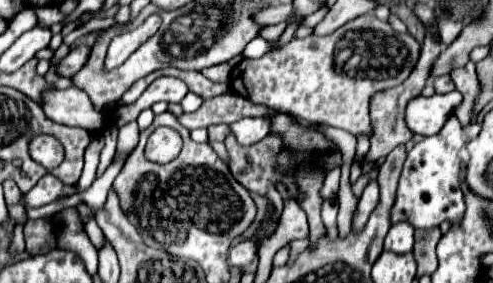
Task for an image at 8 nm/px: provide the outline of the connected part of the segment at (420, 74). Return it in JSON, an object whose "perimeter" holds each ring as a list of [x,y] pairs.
{"perimeter":[[[427,23],[425,25],[425,41],[421,43],[421,53],[419,53],[419,61],[415,65],[415,69],[411,71],[411,75],[397,87],[391,87],[391,89],[385,89],[377,95],[373,95],[373,101],[371,101],[371,115],[373,115],[373,135],[371,135],[371,149],[365,157],[365,161],[377,161],[379,157],[387,157],[397,145],[401,143],[407,143],[409,139],[413,139],[413,131],[407,127],[405,123],[405,107],[411,99],[419,97],[421,91],[425,89],[429,77],[431,77],[431,69],[433,69],[433,63],[437,61],[441,53],[441,41],[439,41],[439,29],[435,23]]]}

